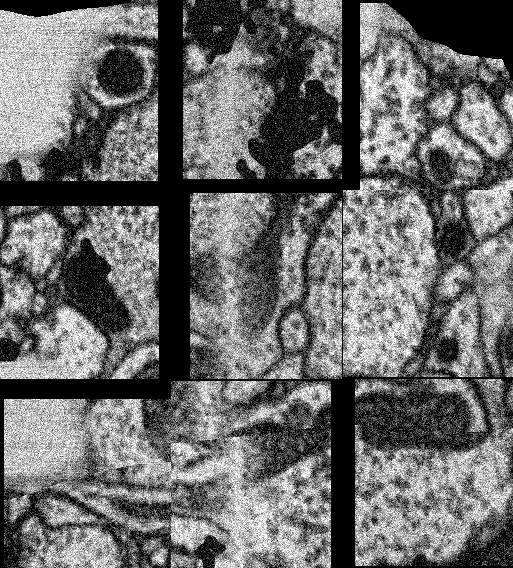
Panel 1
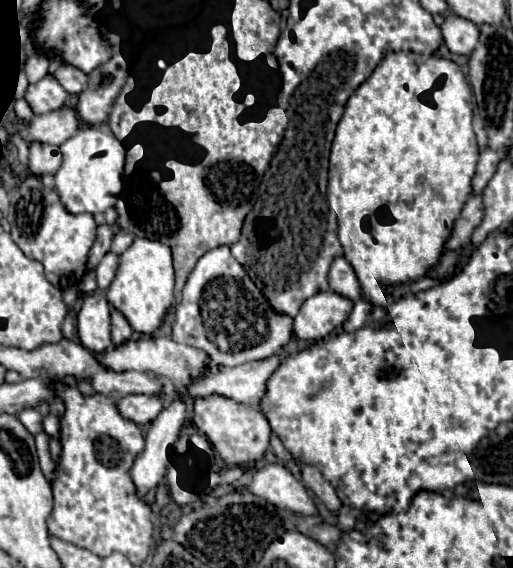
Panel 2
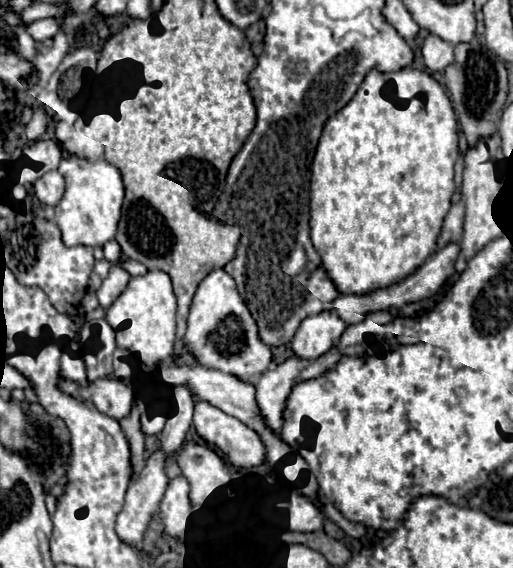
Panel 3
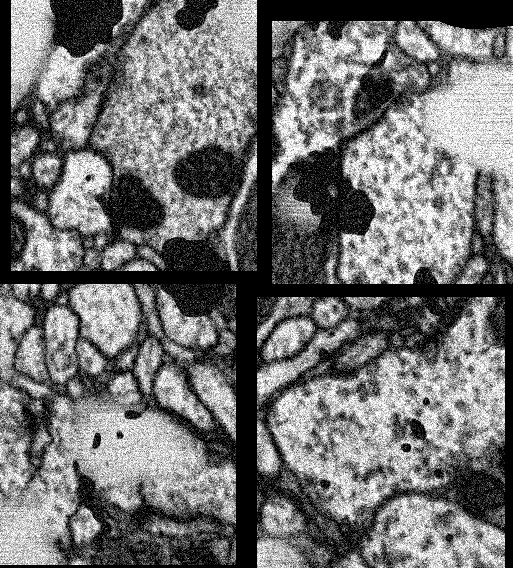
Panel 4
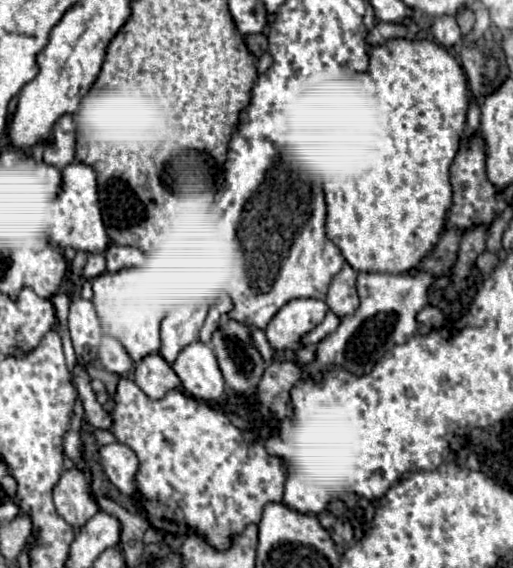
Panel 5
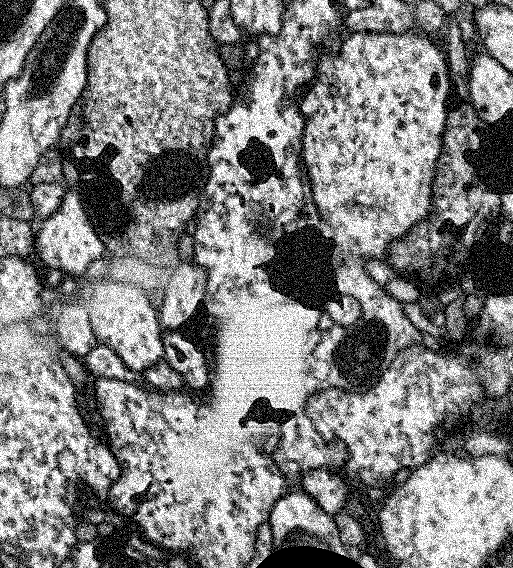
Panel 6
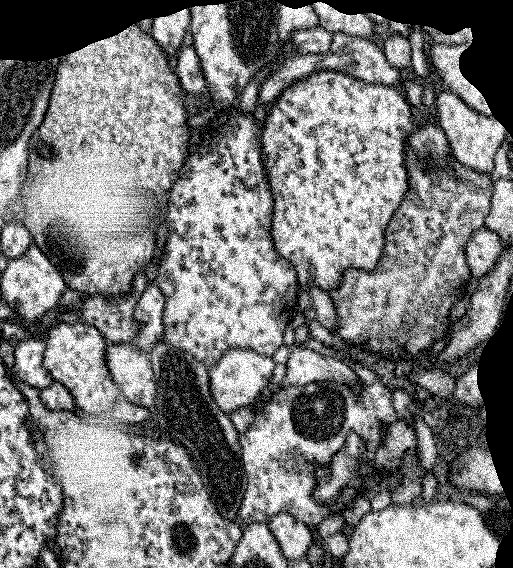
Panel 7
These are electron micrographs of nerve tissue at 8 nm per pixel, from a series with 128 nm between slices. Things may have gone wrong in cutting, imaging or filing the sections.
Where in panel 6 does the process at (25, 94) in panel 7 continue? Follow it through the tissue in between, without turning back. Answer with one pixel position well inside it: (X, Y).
(56, 74)

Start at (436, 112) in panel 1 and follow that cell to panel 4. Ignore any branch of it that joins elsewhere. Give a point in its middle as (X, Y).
(410, 37)

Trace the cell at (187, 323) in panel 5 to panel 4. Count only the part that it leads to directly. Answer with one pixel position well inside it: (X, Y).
(150, 357)

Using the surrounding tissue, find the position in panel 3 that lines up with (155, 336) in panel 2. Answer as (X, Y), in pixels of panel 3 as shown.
(158, 358)

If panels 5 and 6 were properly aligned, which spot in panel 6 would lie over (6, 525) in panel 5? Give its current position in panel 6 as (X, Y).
(13, 538)

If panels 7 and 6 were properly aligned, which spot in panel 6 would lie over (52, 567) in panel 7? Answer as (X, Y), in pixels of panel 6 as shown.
(99, 529)

